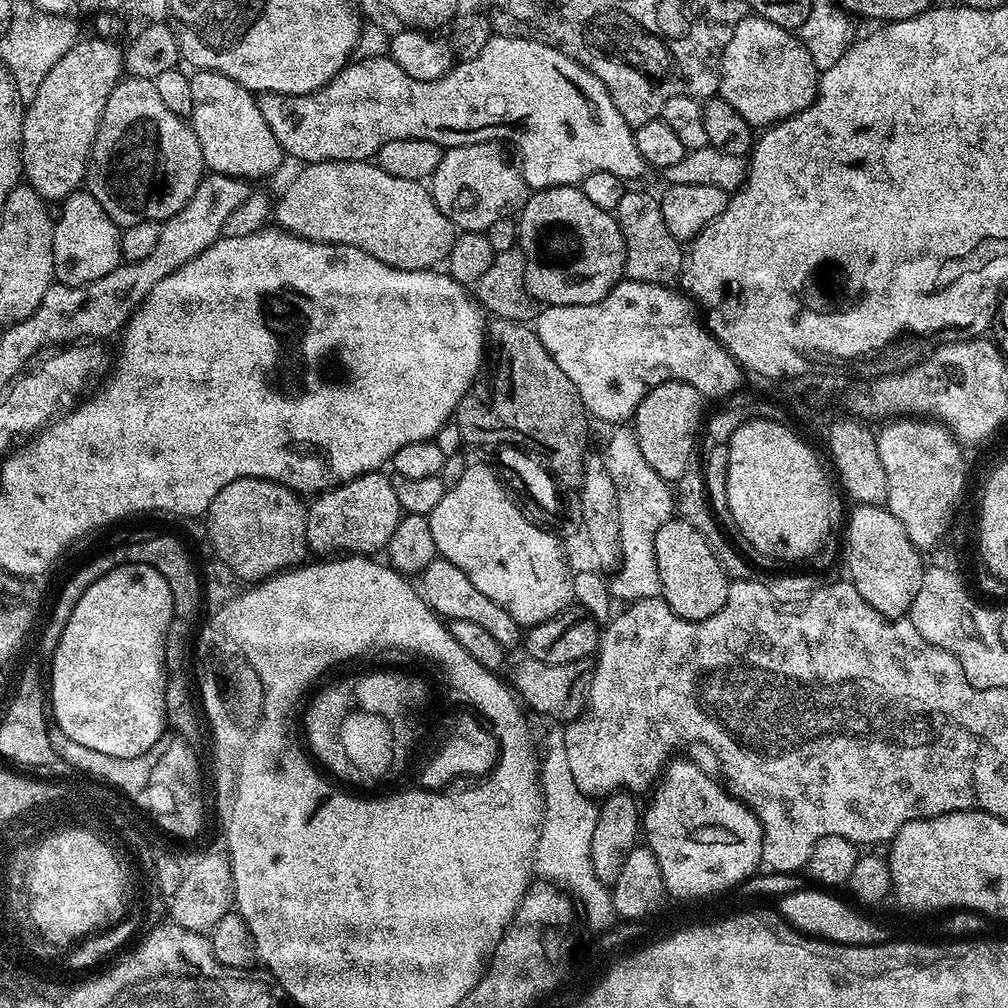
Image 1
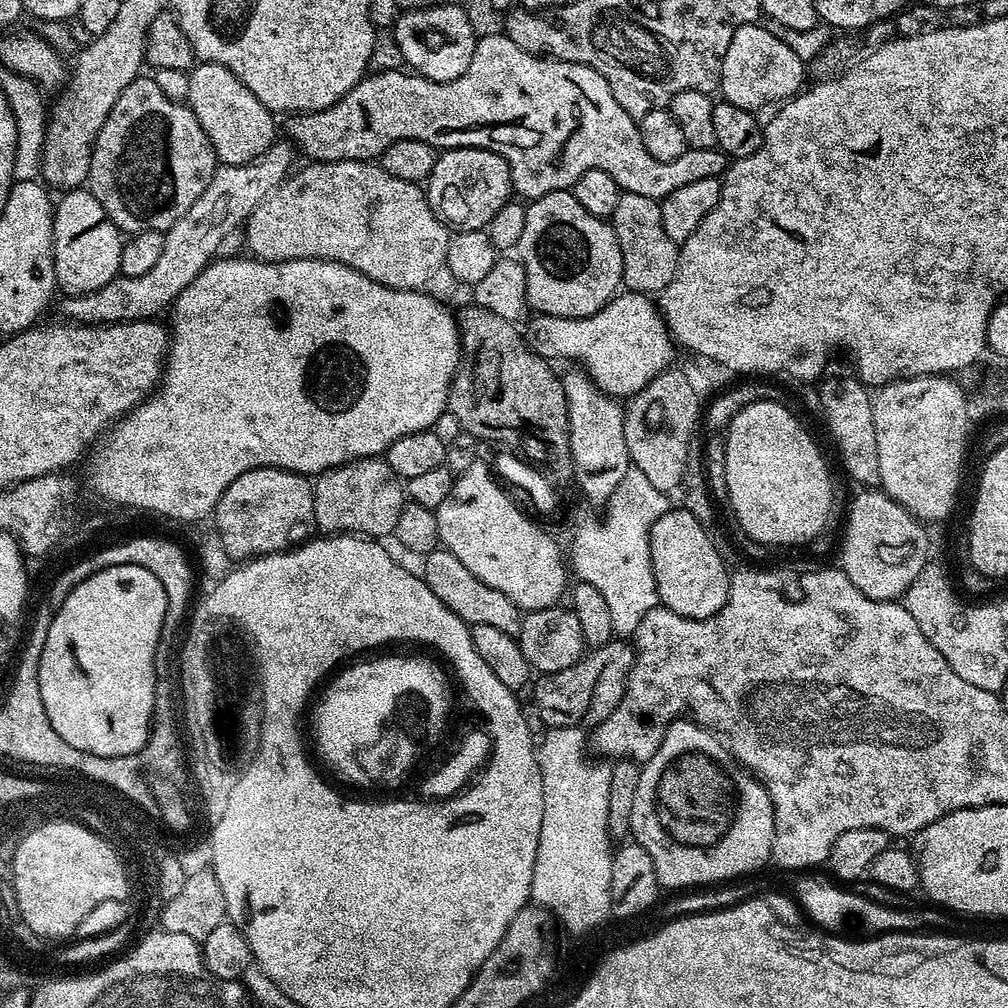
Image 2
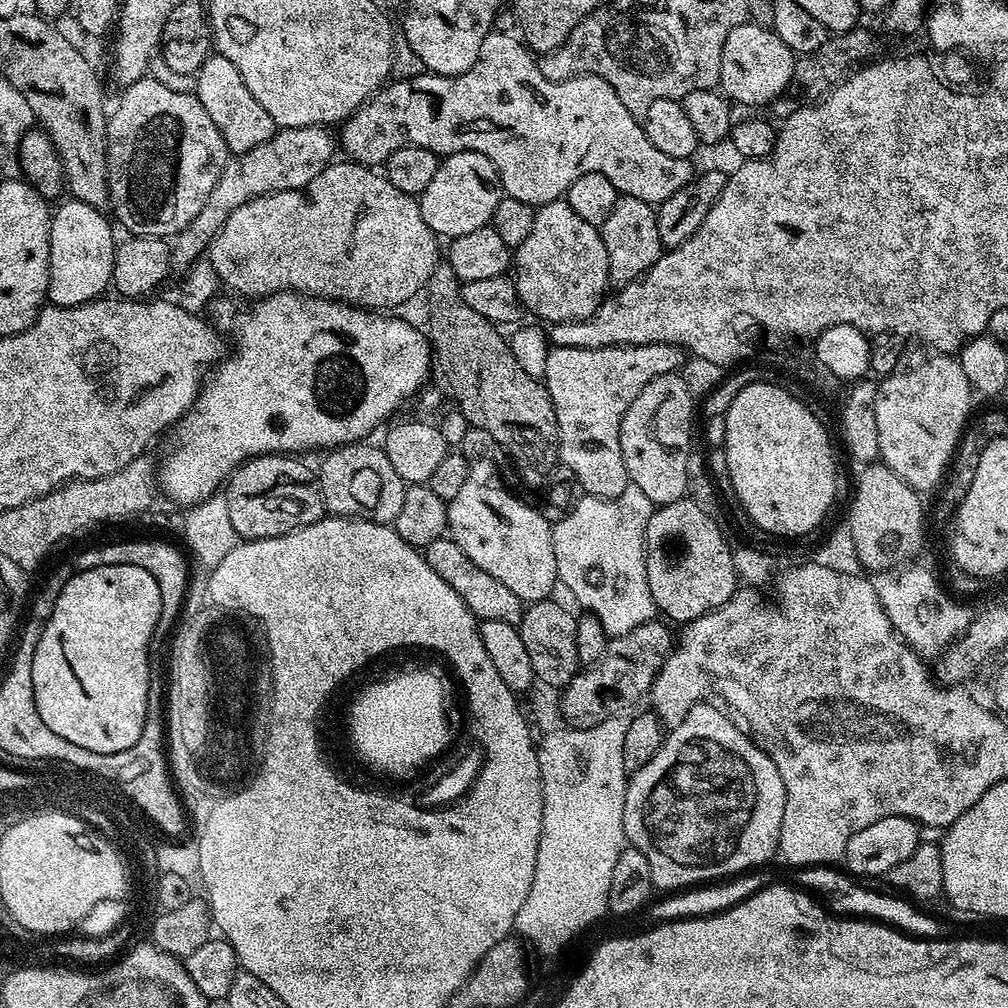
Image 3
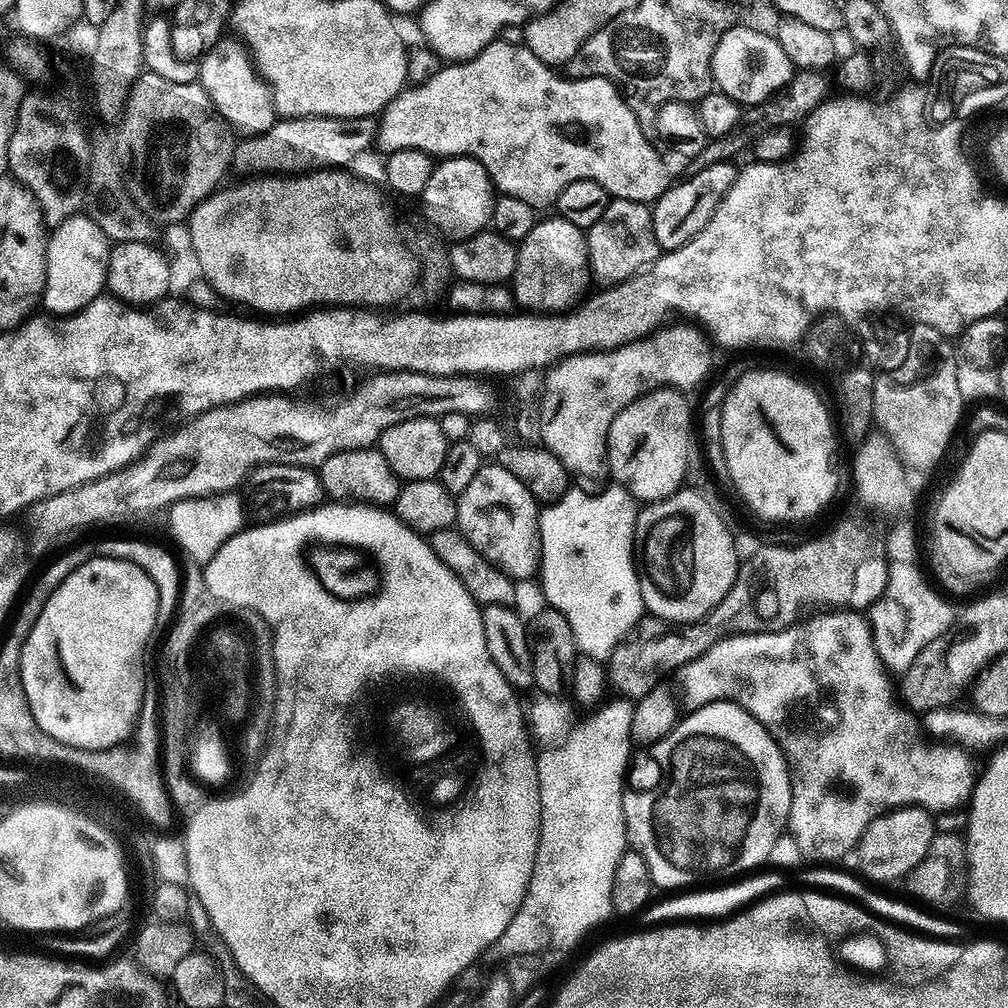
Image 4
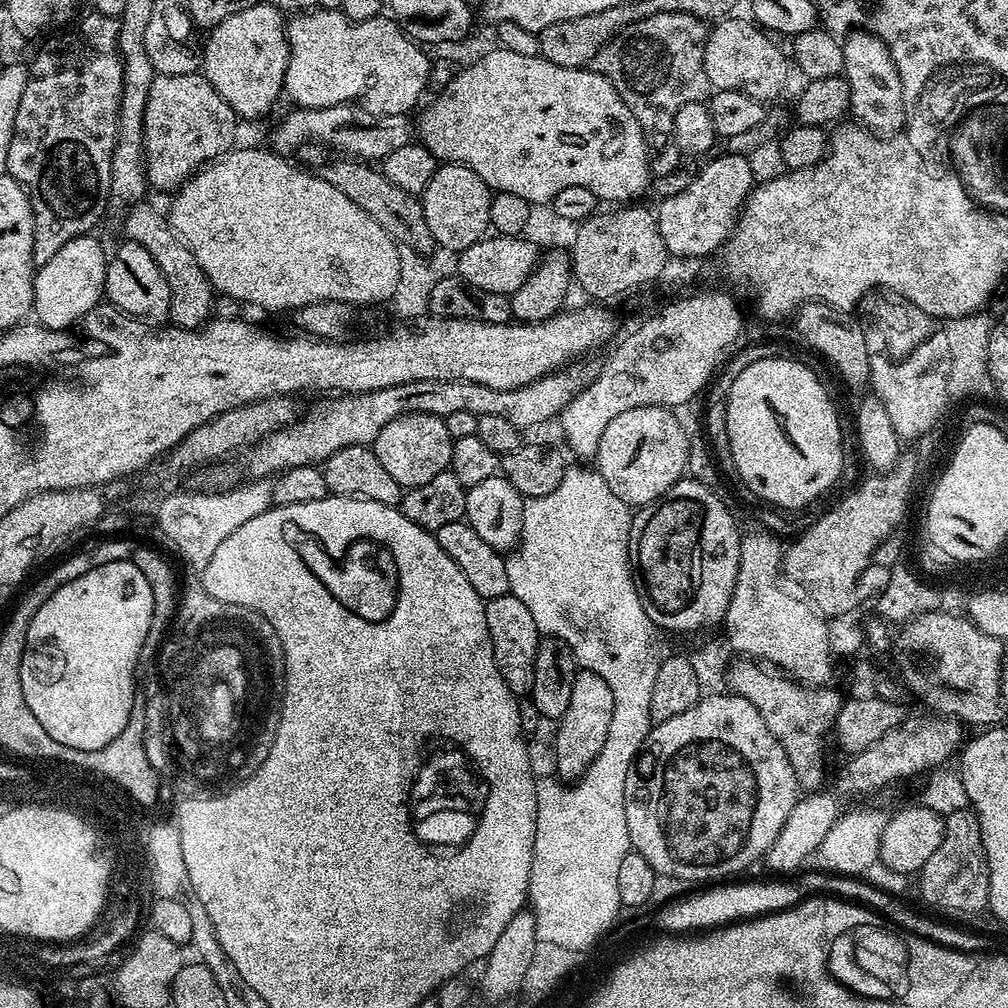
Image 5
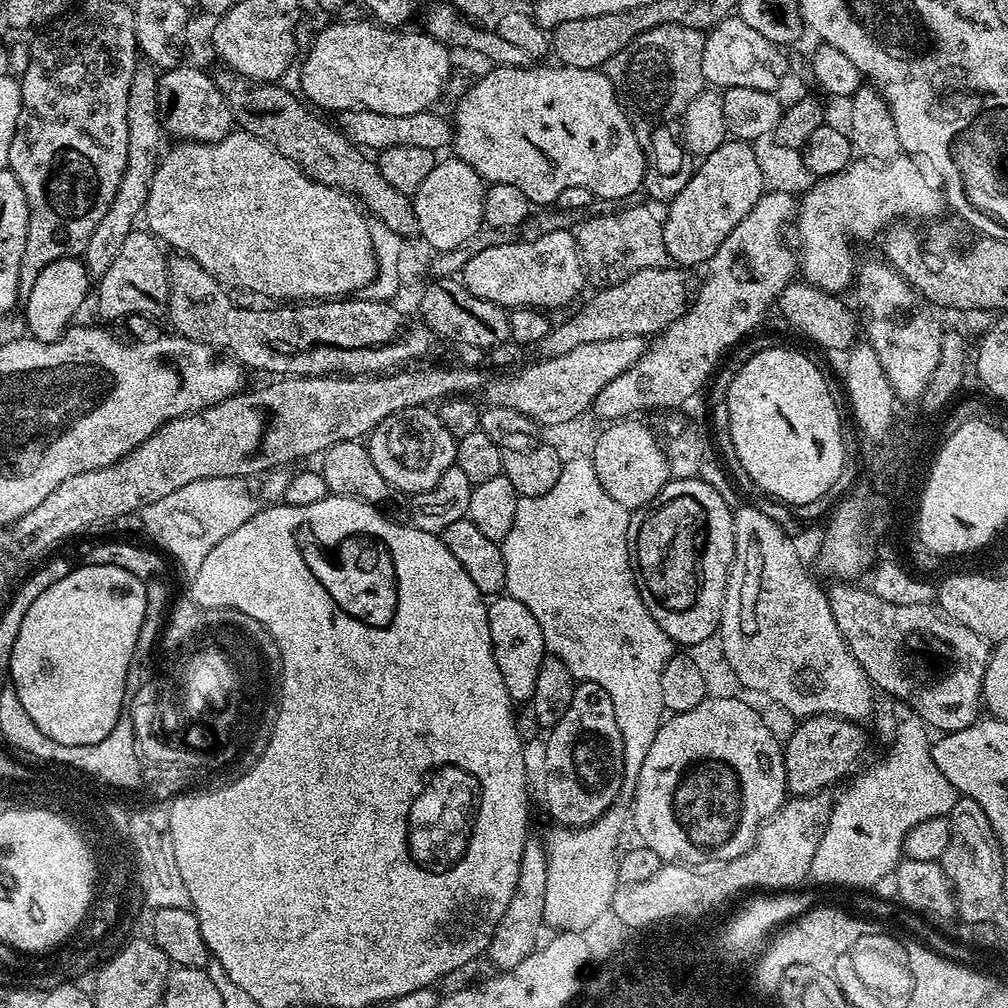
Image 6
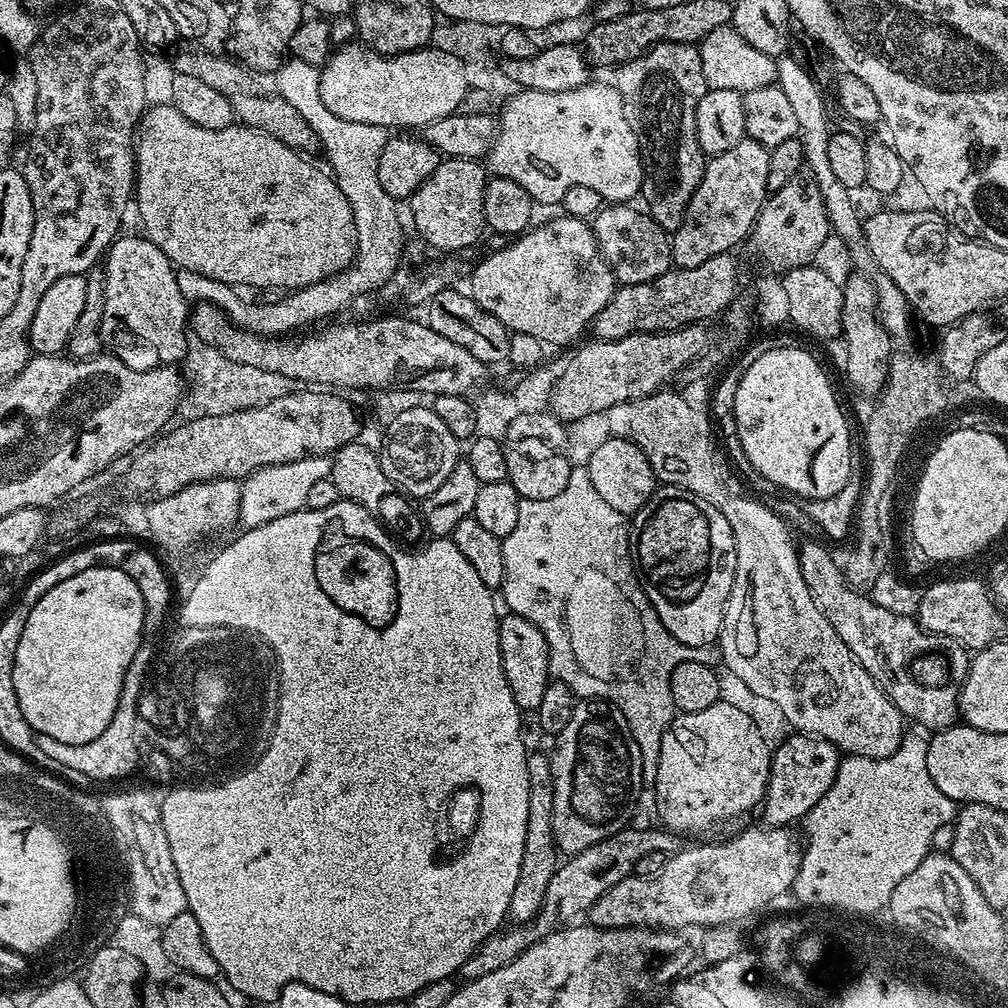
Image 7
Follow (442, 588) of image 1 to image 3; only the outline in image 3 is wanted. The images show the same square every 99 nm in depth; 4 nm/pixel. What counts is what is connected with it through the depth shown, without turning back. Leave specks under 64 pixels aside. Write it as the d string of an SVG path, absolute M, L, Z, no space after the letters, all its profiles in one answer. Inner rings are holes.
M451 538L430 542L430 546L423 549L422 555L425 562L434 570L434 574L438 574L438 578L442 578L442 582L446 582L446 586L450 586L450 590L454 590L454 594L458 594L462 602L466 602L477 621L493 620L520 625L524 617L525 601L520 600L518 594L514 594L514 590L508 589L503 582L498 582L498 578L486 574L482 566L470 562L470 558L462 554L462 546L458 546L458 542Z

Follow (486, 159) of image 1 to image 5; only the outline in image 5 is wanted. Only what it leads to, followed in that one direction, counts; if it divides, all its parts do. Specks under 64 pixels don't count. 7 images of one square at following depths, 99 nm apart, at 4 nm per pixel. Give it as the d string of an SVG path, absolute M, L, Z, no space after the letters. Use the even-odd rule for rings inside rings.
M441 163L437 167L434 178L430 178L430 182L422 194L426 223L435 243L443 248L445 253L458 254L462 250L466 250L466 246L474 246L474 242L484 239L490 228L488 219L490 218L492 197L493 193L488 184L482 182L482 178L478 178L478 174L474 174L474 170L470 170L464 164Z

